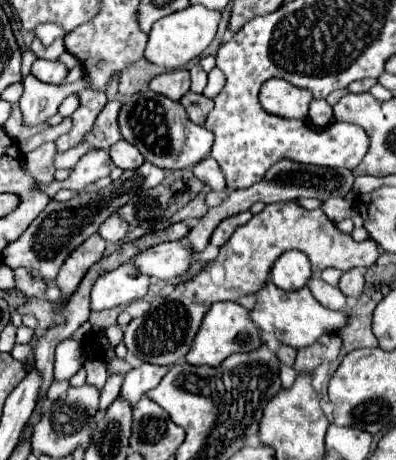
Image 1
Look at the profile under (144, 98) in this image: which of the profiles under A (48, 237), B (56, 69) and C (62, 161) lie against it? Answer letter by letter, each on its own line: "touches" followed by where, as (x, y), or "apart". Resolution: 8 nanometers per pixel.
A: touches (156, 165)
B: apart
C: apart

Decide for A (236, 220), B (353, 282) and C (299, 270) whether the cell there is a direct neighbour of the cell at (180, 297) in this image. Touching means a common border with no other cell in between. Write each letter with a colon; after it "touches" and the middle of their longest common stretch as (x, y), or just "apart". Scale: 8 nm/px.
A: touches (232, 233)
B: touches (350, 269)
C: touches (290, 250)

